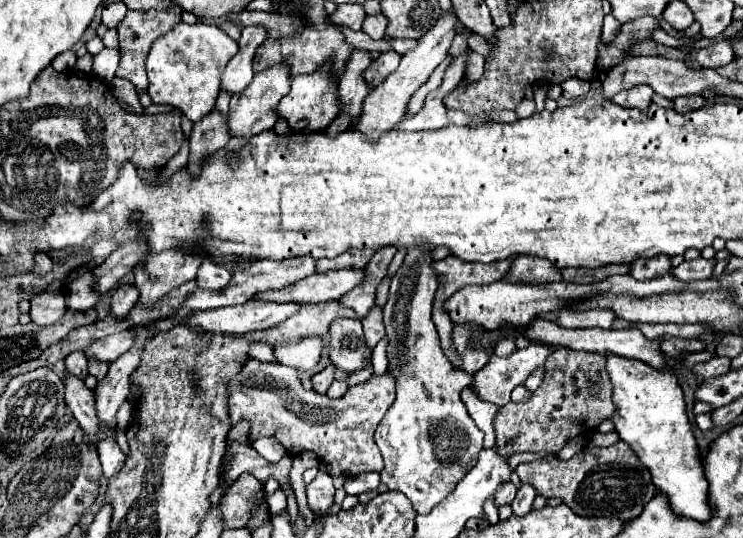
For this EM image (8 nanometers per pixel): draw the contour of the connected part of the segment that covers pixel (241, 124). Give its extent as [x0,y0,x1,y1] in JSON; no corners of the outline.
[228,63,290,145]

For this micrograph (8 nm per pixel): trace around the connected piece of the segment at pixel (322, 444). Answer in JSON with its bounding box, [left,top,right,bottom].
[228,359,394,477]

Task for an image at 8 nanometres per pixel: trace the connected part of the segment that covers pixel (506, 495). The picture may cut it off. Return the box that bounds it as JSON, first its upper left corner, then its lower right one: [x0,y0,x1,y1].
[494,483,516,507]

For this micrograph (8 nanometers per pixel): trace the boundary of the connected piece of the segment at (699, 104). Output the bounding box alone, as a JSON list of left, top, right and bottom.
[674,95,706,113]

